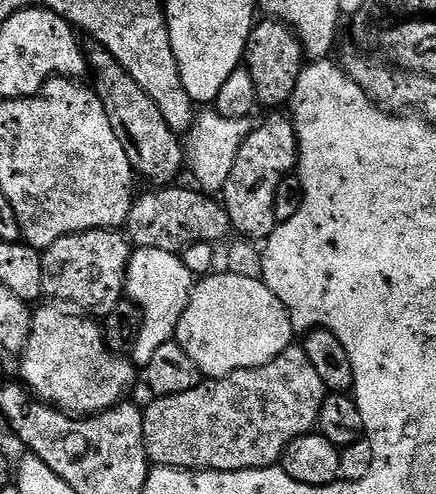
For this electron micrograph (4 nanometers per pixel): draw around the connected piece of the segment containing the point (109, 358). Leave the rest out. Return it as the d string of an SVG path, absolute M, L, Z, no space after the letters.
M54 303L39 304L31 316L30 338L20 354L22 360L21 384L43 405L53 405L71 415L93 415L111 409L134 385L136 366L129 356L113 353L106 346L103 326L97 320L74 311L67 311Z

